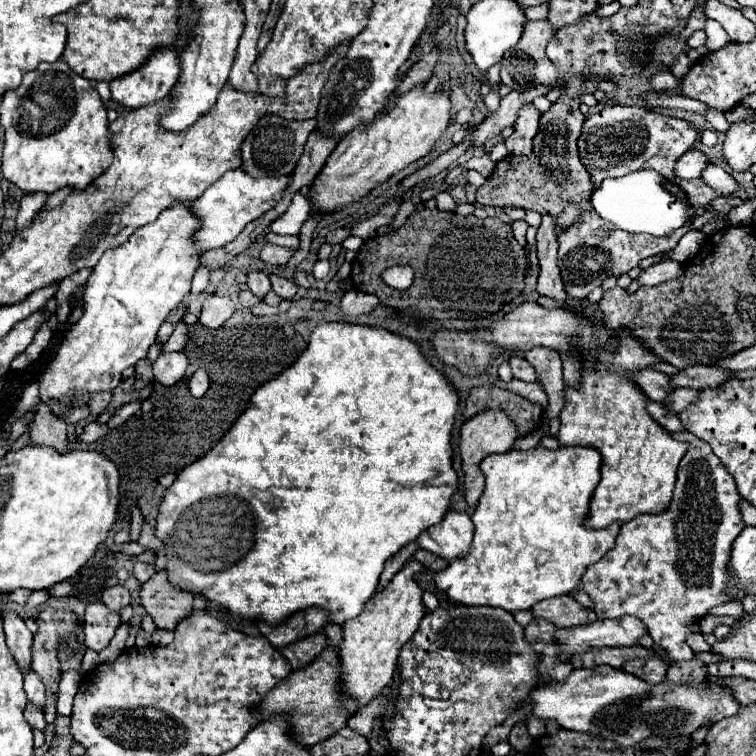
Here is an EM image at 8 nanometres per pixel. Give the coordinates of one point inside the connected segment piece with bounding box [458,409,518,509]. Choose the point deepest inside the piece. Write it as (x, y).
(492, 431)

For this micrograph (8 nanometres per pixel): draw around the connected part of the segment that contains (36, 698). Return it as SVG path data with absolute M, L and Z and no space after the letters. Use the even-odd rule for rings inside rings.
M28 671L24 675L24 691L28 695L28 701L32 705L36 705L38 709L44 711L44 703L46 703L46 693L44 693L44 685L42 681L34 675L34 671Z

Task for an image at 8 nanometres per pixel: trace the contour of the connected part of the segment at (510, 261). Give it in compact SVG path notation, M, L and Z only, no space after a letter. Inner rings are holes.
M424 207L422 211L414 211L408 221L392 233L374 235L364 241L356 259L352 261L352 285L358 291L374 293L384 305L408 311L412 309L418 317L432 317L432 319L484 319L492 313L498 313L504 305L516 299L524 289L524 277L528 269L526 249L516 241L512 235L510 223L502 223L496 217L478 219L474 215L458 215L446 213L440 209ZM394 265L410 265L414 269L414 283L406 291L398 291L382 281L382 273Z

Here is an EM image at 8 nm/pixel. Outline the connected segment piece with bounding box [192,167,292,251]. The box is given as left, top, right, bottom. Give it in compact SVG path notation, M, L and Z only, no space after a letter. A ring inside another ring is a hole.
M244 167L224 173L220 181L212 183L212 187L208 187L204 195L200 195L192 203L192 211L202 219L202 227L196 233L196 243L200 245L200 249L204 251L216 249L236 239L238 233L250 221L262 217L266 211L270 211L276 205L276 201L284 197L290 183L292 183L292 173L288 177L286 175L284 177L250 177Z

